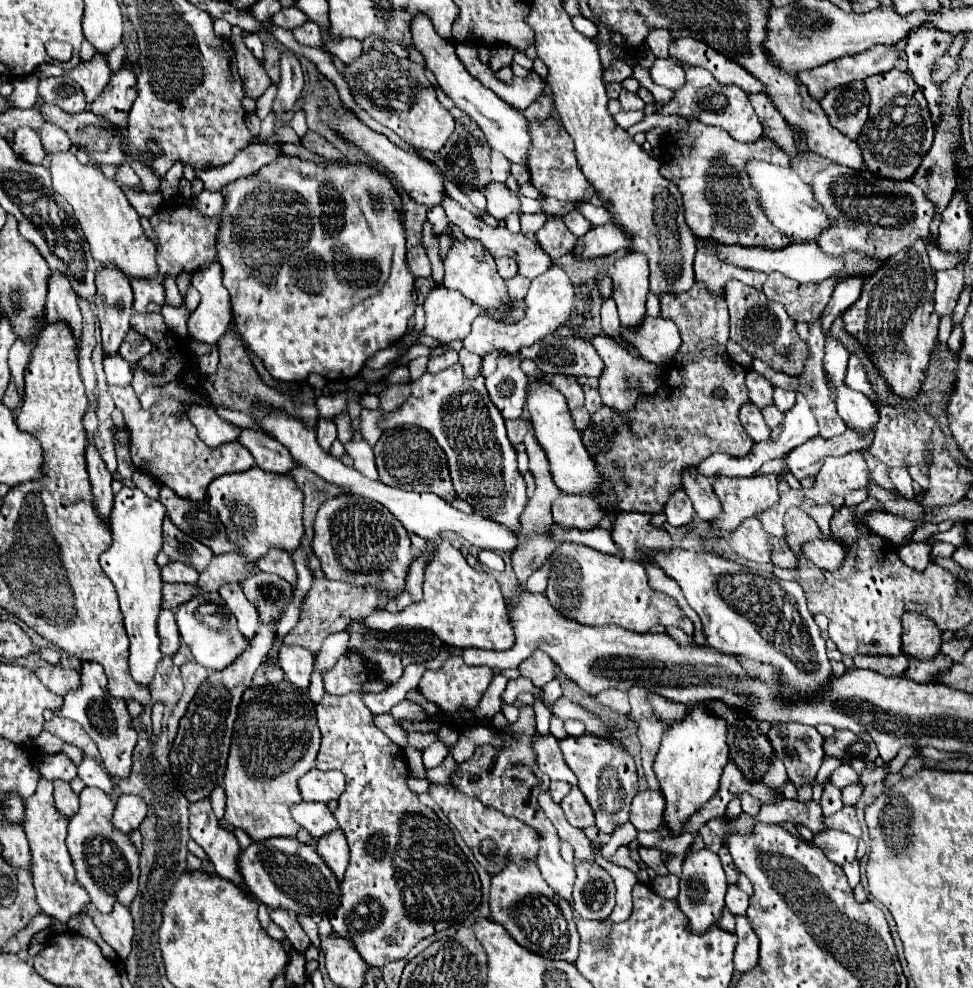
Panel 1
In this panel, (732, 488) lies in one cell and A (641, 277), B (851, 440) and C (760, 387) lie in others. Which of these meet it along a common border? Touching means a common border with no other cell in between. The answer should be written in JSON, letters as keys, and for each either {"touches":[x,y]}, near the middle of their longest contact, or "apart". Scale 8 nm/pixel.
{"A":"apart","B":{"touches":[768,474]},"C":"apart"}

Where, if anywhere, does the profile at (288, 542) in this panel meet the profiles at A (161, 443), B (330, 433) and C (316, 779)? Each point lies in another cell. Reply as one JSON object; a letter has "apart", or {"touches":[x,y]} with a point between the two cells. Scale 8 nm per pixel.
{"A":{"touches":[223,475]},"B":"apart","C":"apart"}

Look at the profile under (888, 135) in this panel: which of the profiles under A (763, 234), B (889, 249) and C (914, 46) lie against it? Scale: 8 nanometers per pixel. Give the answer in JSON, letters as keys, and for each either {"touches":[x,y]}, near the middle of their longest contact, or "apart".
{"A":"apart","B":{"touches":[874,174]},"C":{"touches":[924,97]}}

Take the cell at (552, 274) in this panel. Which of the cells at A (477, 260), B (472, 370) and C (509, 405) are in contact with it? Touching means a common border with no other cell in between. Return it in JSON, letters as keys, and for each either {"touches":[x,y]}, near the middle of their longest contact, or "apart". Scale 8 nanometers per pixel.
{"A":{"touches":[519,319]},"B":{"touches":[472,351]},"C":{"touches":[501,350]}}

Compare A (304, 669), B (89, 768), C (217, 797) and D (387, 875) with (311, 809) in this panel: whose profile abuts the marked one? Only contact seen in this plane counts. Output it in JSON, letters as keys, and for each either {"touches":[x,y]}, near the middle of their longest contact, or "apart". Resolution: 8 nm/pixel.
{"A":"apart","B":"apart","C":"apart","D":{"touches":[336,820]}}

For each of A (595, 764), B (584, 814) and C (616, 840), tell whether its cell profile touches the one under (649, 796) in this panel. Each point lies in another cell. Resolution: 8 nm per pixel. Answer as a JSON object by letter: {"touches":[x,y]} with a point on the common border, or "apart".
{"A":{"touches":[630,805]},"B":"apart","C":{"touches":[633,825]}}

